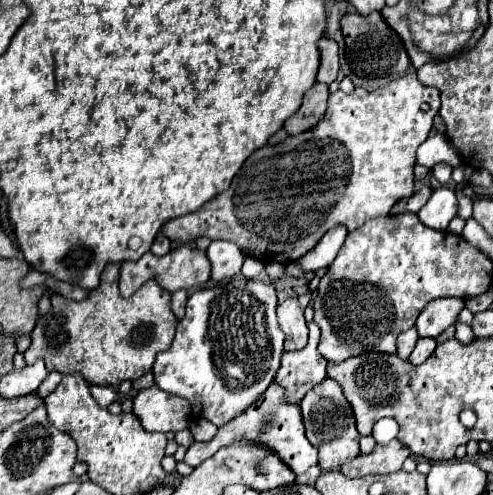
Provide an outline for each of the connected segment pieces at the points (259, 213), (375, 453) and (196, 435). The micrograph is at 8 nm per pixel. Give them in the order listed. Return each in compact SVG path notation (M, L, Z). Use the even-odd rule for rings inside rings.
M407 73L373 93L363 87L349 95L335 91L329 95L327 113L317 127L287 137L279 145L257 149L225 193L195 213L167 221L161 233L177 243L191 243L197 237L239 243L249 257L263 263L297 261L331 227L341 223L355 231L367 219L389 215L399 199L413 195L415 151L427 139L437 111L439 91L419 83L415 73ZM423 103L429 103L431 109L421 111Z
M393 439L387 445L375 445L375 449L367 455L357 455L353 461L341 465L341 473L345 477L363 477L363 475L387 475L399 471L403 461L411 455L411 451Z
M204 418L192 421L189 427L194 440L197 442L210 441L218 430L218 427Z

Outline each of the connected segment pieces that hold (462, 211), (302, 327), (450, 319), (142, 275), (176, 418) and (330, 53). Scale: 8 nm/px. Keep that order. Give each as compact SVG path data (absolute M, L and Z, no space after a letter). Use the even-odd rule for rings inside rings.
M457 189L455 193L457 193L457 201L459 201L459 213L457 215L463 219L469 219L471 217L471 199L461 189Z
M287 297L277 305L277 321L285 333L285 351L299 351L307 345L307 323L297 297Z
M433 299L427 303L427 307L421 311L415 327L419 331L419 337L437 337L443 333L449 325L457 321L457 315L465 307L463 299Z
M181 245L173 251L169 251L163 257L155 257L153 253L145 253L141 259L137 261L125 261L121 265L121 277L119 277L119 289L123 297L131 297L143 283L147 283L149 279L157 279L159 287L167 289L167 291L177 291L177 289L191 289L191 287L201 287L211 275L211 265L209 259L205 255L205 251L199 251L191 245Z
M157 385L141 389L133 399L133 413L147 431L179 431L189 425L191 405L179 395L171 395Z
M323 37L319 41L319 51L321 51L321 67L319 67L319 73L317 73L317 81L331 85L337 79L337 73L339 73L337 43L333 39Z

